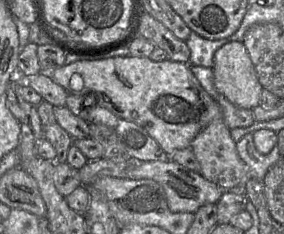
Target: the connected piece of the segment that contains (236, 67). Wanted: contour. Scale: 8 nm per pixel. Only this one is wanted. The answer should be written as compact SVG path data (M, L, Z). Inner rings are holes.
M229 42L214 54L214 86L228 101L253 109L260 104L263 87L242 42Z

